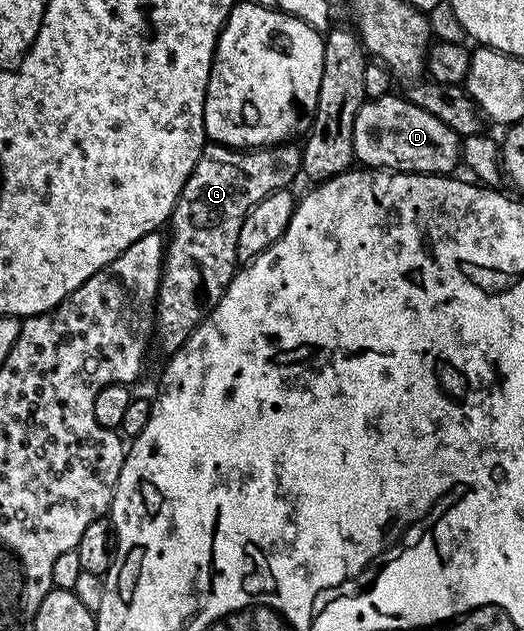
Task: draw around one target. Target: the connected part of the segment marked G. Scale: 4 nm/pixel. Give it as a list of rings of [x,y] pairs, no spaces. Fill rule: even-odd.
[[[208,142],[193,165],[193,173],[185,181],[175,202],[169,220],[171,236],[165,239],[163,276],[155,302],[154,342],[166,353],[174,353],[185,345],[185,341],[199,328],[201,321],[215,308],[225,289],[233,281],[241,260],[237,253],[237,237],[241,237],[241,225],[245,217],[263,200],[275,191],[286,191],[303,170],[303,153],[294,142],[276,143],[270,147],[240,149],[225,147],[221,143]]]

